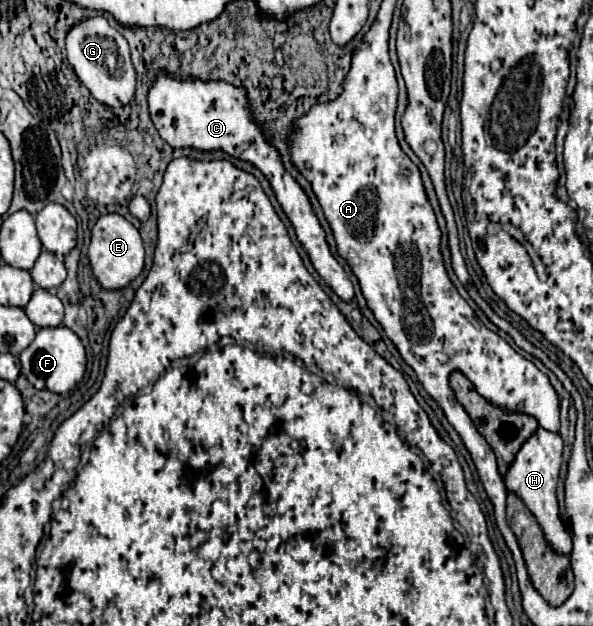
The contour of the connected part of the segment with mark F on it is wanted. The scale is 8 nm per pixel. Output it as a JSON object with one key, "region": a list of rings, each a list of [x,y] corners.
{"region":[[[67,326],[41,328],[35,340],[19,354],[21,374],[39,390],[51,390],[57,394],[69,392],[85,374],[85,348],[79,336]]]}

